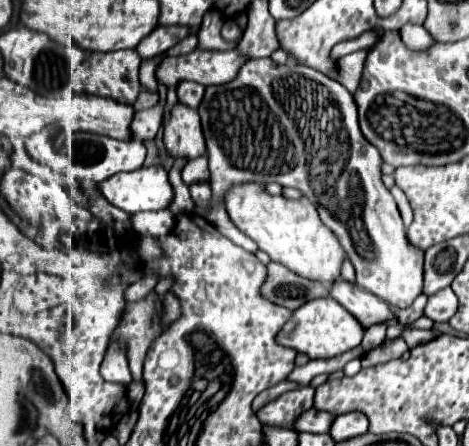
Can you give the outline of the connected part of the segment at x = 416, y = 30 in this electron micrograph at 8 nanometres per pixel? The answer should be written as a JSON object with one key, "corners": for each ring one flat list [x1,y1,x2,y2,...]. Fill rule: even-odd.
{"corners":[[403,25,399,29,399,35,411,51,425,51,435,43,433,37,421,25]]}

